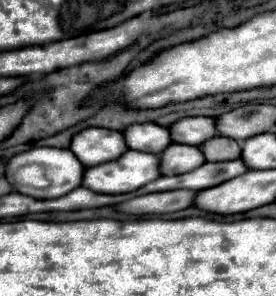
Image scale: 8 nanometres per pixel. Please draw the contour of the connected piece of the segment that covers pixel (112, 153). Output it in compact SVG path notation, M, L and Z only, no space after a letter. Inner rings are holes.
M88 127L72 137L68 149L72 149L84 167L92 167L118 159L118 155L122 155L128 147L120 131Z

